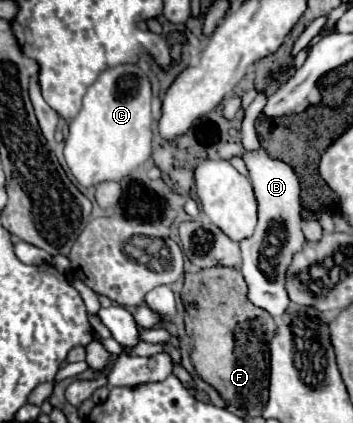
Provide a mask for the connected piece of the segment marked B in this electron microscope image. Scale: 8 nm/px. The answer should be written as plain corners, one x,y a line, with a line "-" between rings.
246,151
242,155
246,167
250,171
250,181
254,185
256,201
258,201
258,225
250,239
240,243
242,249
242,265
240,271
248,285
248,299
266,309
272,317
282,317
290,305
290,299
284,289
286,269
292,261
292,255
302,249
306,241
302,233
302,217
300,217
300,185
292,167
284,161
266,157
264,151

